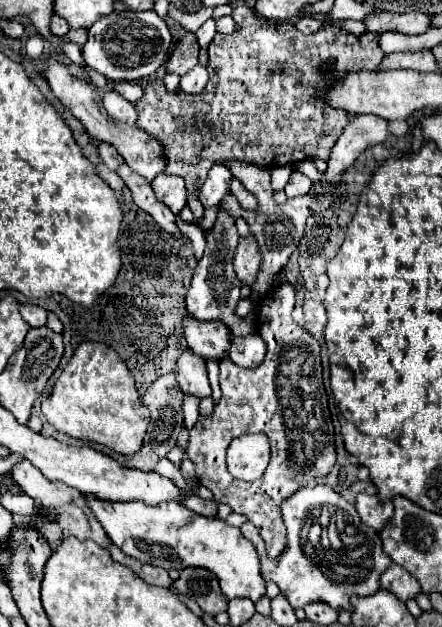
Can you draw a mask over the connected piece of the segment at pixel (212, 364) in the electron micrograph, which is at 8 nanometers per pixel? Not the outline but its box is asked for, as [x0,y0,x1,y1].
[206,359,220,402]

